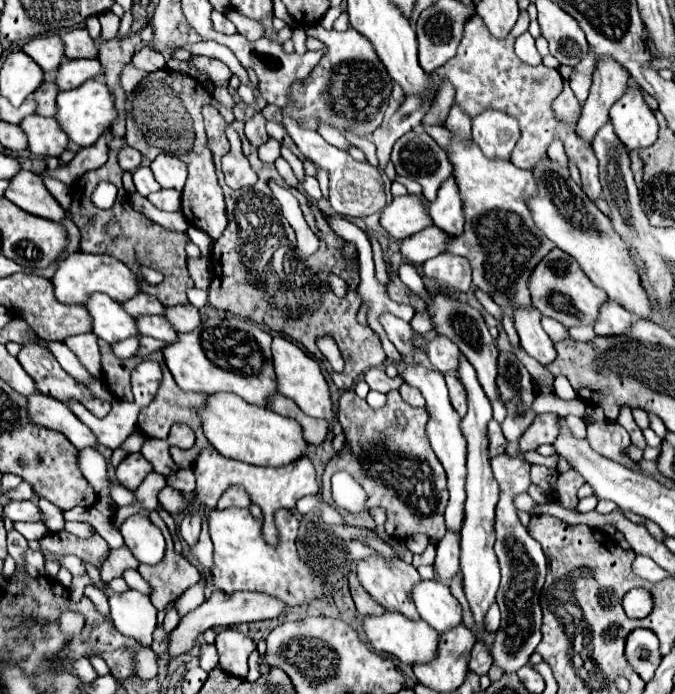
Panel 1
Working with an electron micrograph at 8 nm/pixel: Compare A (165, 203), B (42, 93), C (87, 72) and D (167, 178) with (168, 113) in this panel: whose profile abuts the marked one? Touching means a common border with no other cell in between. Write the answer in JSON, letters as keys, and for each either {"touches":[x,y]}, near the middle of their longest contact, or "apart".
{"A":{"touches":[180,201]},"B":"apart","C":"apart","D":{"touches":[181,160]}}

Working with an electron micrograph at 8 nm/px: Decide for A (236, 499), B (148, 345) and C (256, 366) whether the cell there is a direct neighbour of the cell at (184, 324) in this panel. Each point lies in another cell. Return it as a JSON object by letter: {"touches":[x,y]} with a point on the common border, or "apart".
{"A":"apart","B":"apart","C":{"touches":[191,330]}}

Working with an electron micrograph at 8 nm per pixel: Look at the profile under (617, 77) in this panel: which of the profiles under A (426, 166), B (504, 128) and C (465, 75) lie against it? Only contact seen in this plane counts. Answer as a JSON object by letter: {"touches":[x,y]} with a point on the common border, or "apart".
{"A":"apart","B":"apart","C":{"touches":[579,136]}}

